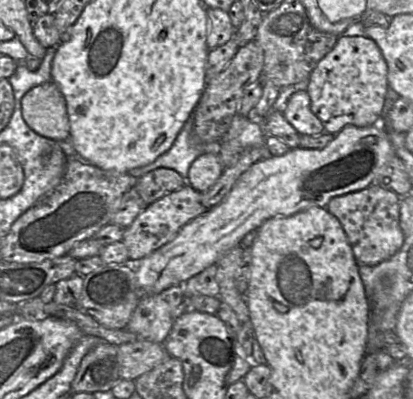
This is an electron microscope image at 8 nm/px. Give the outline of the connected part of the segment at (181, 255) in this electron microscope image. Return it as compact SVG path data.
M374 124L369 127L346 126L322 149L298 147L290 149L282 156L268 156L252 164L217 206L184 225L172 241L141 260L129 259L124 264L135 272L142 297L159 294L216 264L229 250L239 245L246 234L257 230L266 220L290 217L311 207L326 207L333 197L369 187L374 184L380 169L394 155L386 131Z

